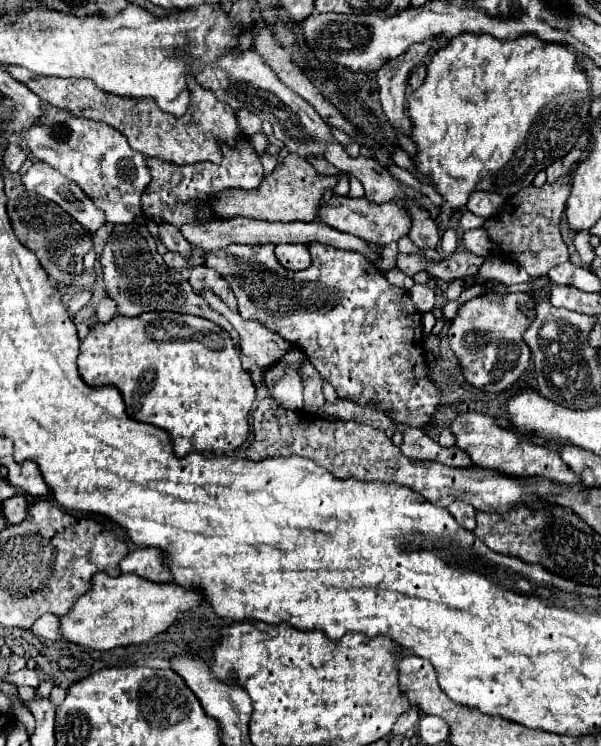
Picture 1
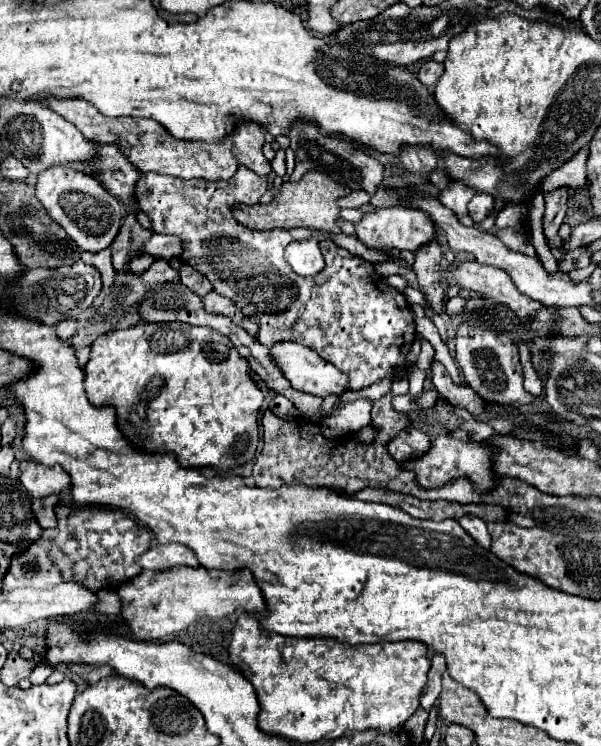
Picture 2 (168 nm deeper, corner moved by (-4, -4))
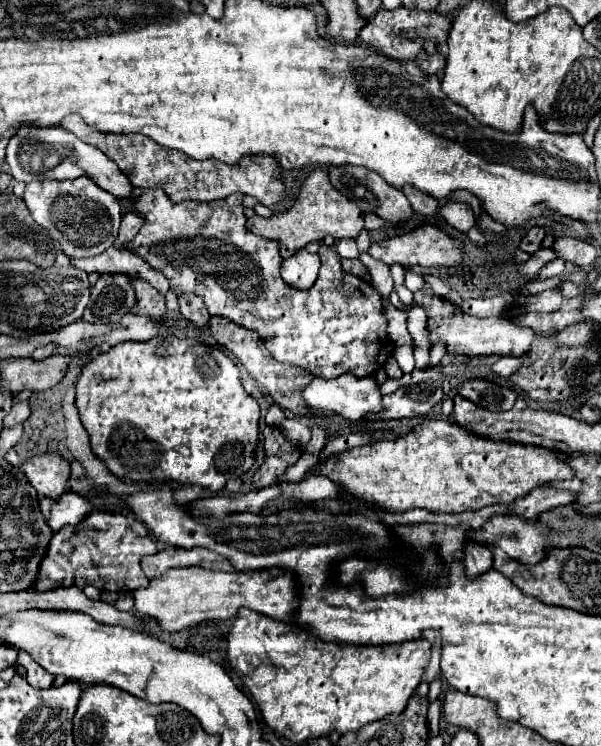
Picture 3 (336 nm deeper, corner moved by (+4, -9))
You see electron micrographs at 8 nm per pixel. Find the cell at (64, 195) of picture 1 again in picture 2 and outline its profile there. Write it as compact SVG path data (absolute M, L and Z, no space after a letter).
M56 166L42 172L36 180L36 198L44 206L46 214L66 230L80 250L86 252L100 252L108 248L116 238L124 218L120 202L100 184L96 176L70 166Z

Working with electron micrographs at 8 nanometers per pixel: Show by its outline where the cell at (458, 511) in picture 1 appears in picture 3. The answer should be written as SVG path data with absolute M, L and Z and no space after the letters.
M466 539L464 541L464 565L466 565L466 573L470 577L476 577L488 569L492 569L492 553L486 545Z

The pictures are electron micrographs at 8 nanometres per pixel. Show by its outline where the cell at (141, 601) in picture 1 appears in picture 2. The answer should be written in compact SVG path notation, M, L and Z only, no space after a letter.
M166 568L166 570L142 570L134 578L126 580L118 594L124 602L122 618L128 630L138 640L160 640L180 630L186 630L202 616L222 618L238 610L260 614L264 612L264 596L256 588L252 572L220 572L206 568Z

